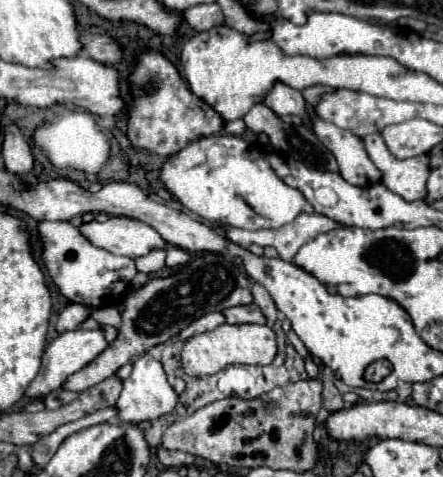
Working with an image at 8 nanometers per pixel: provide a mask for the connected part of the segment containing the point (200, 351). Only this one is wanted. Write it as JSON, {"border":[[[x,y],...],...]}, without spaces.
{"border":[[[222,324],[184,342],[182,368],[188,376],[210,376],[230,364],[270,364],[276,356],[276,334],[266,324]]]}

